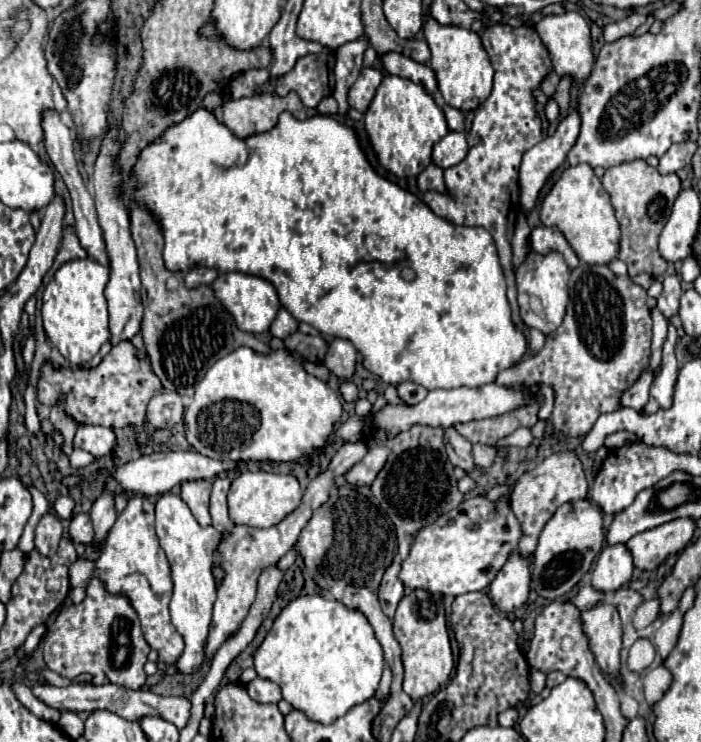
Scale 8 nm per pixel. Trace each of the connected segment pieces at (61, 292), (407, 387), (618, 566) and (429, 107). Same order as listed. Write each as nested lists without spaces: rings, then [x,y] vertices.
[[[72,259],[56,271],[54,279],[44,287],[42,319],[52,345],[72,363],[82,365],[90,361],[108,341],[108,309],[104,299],[104,285],[108,281],[108,267],[94,259]]]
[[[400,383],[398,385],[398,397],[404,403],[418,403],[420,399],[424,399],[426,393],[428,391],[422,385],[416,385],[416,383]]]
[[[604,545],[592,571],[592,587],[602,593],[614,593],[630,581],[632,571],[632,553],[626,545]]]
[[[386,75],[380,83],[364,115],[364,129],[380,167],[396,177],[416,177],[424,167],[428,167],[432,163],[434,143],[448,133],[444,113],[436,105],[434,97],[410,79],[400,79],[394,75]]]

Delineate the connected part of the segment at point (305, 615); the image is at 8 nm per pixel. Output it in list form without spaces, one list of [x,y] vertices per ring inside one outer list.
[[[306,595],[290,601],[282,609],[278,619],[274,621],[274,627],[270,629],[270,633],[254,655],[254,667],[258,677],[270,679],[280,685],[282,697],[294,709],[302,711],[308,719],[316,723],[328,725],[338,717],[344,717],[352,707],[374,697],[384,671],[384,657],[370,623],[360,611],[350,611],[336,599],[326,599],[322,595]]]

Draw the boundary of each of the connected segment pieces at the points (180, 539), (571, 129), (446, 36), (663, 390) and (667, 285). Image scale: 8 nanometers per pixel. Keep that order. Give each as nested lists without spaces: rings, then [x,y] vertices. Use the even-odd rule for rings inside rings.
[[[162,495],[156,503],[156,535],[170,561],[174,595],[170,601],[172,625],[184,639],[184,651],[176,663],[180,673],[196,673],[204,663],[206,639],[212,623],[212,607],[216,601],[216,579],[212,575],[214,551],[222,535],[214,527],[200,527],[188,505],[178,495]],[[162,531],[168,531],[162,535]]]
[[[574,109],[574,111],[570,111],[570,113],[560,121],[558,129],[556,129],[552,135],[544,137],[538,145],[534,145],[532,149],[528,149],[528,151],[524,153],[524,159],[522,159],[522,165],[520,165],[520,203],[522,203],[524,211],[530,211],[530,209],[534,207],[536,197],[538,197],[542,185],[546,183],[548,175],[550,175],[556,167],[560,167],[560,165],[564,163],[566,153],[572,149],[572,145],[574,145],[576,139],[578,139],[578,133],[580,133],[580,115],[578,115],[578,109]]]
[[[426,13],[424,37],[432,51],[430,67],[436,73],[438,89],[440,89],[444,101],[460,111],[476,109],[490,95],[492,77],[494,77],[494,69],[490,65],[488,53],[484,51],[484,47],[480,43],[480,37],[474,31],[468,31],[462,27],[440,25],[430,13]]]
[[[668,327],[668,339],[664,343],[662,351],[662,363],[660,363],[660,373],[654,377],[654,383],[650,387],[650,399],[644,405],[642,413],[652,415],[658,409],[670,409],[672,407],[672,397],[674,397],[674,387],[678,379],[678,363],[674,357],[674,345],[676,345],[676,327]]]
[[[666,275],[662,283],[664,283],[664,289],[662,289],[662,295],[658,297],[658,309],[670,319],[678,311],[678,301],[682,295],[682,283],[676,275]]]

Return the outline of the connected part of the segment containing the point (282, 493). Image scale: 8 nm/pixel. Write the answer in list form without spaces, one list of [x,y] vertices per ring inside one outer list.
[[[244,471],[232,479],[232,487],[228,493],[228,511],[230,519],[236,525],[260,527],[268,529],[280,523],[286,515],[290,515],[302,501],[302,489],[294,475],[280,475],[270,471]]]

